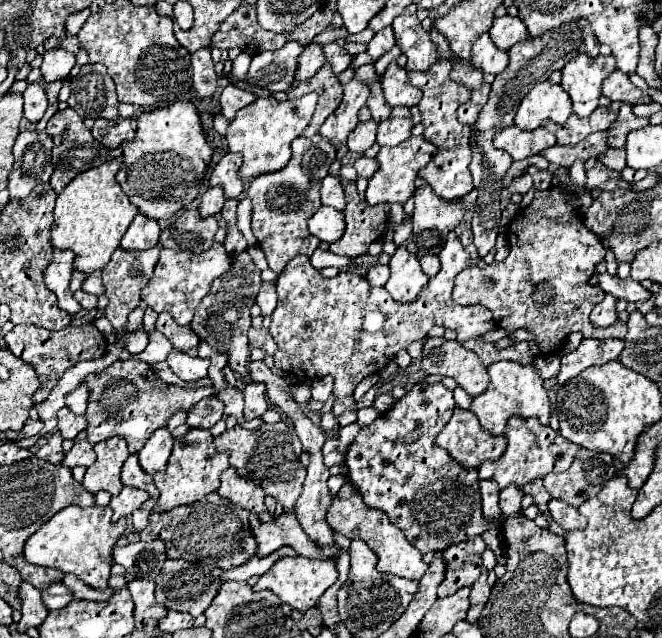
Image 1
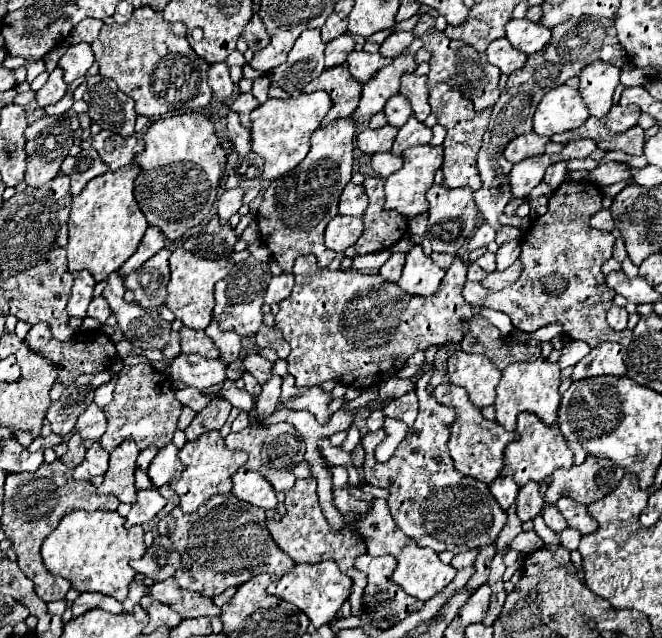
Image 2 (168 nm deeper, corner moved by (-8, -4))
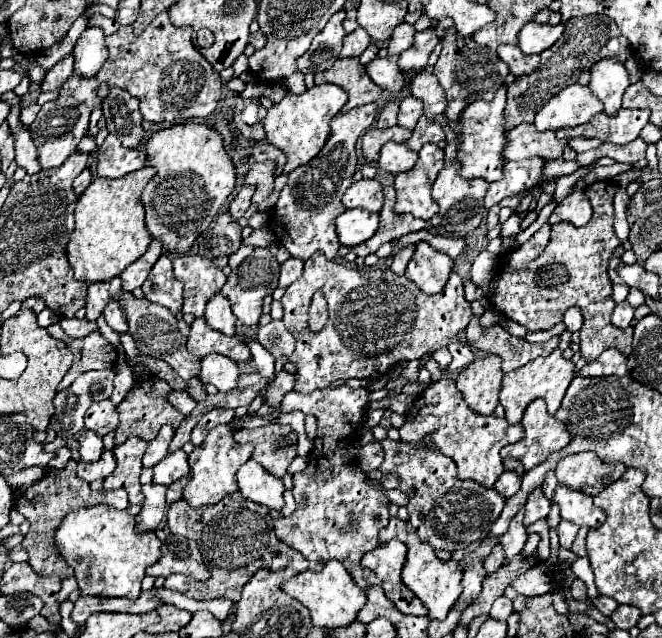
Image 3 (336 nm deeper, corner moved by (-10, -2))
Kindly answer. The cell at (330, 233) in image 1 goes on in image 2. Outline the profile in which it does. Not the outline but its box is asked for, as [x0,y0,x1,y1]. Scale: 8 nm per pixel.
[324,215,364,251]

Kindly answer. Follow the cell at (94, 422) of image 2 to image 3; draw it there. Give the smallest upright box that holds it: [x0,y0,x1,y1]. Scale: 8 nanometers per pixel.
[84,399,120,437]

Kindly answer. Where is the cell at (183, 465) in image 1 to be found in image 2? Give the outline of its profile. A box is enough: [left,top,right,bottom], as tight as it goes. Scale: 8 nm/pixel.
[170,431,248,513]

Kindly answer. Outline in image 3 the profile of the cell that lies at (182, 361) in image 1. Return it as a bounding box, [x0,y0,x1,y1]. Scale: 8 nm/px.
[200,355,240,393]

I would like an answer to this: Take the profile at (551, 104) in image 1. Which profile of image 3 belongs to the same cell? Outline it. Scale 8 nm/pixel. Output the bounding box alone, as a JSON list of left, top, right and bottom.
[536,83,604,131]

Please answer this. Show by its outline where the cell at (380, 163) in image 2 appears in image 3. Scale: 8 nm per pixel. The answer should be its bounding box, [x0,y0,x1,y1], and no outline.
[378,143,418,173]

